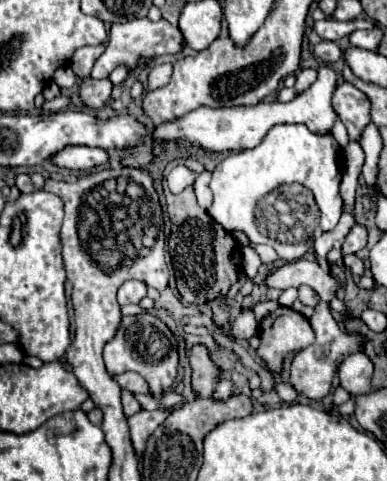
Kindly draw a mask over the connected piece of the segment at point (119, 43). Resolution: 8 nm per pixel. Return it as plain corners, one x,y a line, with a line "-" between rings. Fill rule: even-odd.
136,18
132,22
126,22
126,24
112,24
112,30
110,30
110,36
108,36
108,44
106,44
106,50
104,54
94,62
94,68
92,68
92,78
100,80
100,78
108,78
110,72
118,66
118,64
126,64
128,68
134,68
138,64
138,56
144,56
146,60
154,58
154,56
160,56
160,54
178,54
182,52
186,46
184,42
184,36
180,32
178,26
172,26
168,20
158,20
158,22
152,22
148,18

